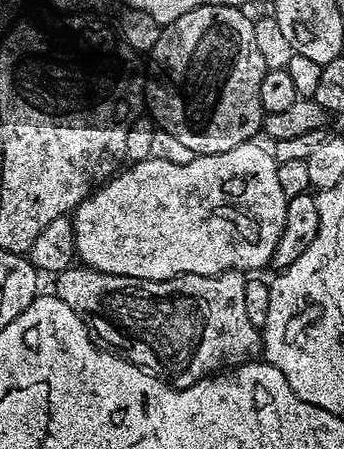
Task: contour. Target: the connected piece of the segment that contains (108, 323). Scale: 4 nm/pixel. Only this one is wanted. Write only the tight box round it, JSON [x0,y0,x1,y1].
[54,264,261,390]

